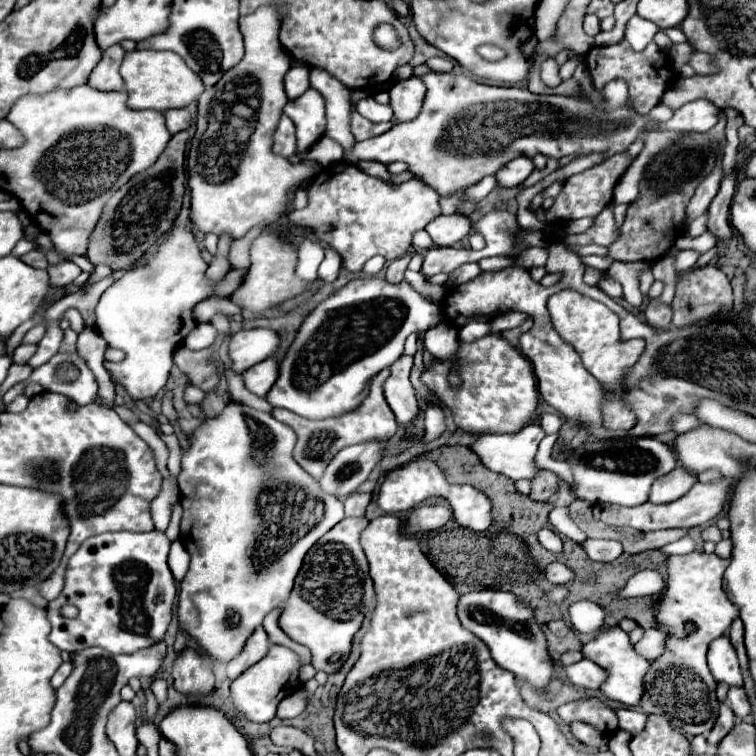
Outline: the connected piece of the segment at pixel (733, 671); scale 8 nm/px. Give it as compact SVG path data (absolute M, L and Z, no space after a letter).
M720 636L710 644L708 668L716 678L716 682L724 682L728 686L738 686L738 688L744 686L744 676L738 664L736 650L726 636Z

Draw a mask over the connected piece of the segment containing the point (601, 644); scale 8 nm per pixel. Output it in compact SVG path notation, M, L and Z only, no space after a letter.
M614 626L610 630L602 632L598 638L584 644L582 652L584 652L584 656L588 660L592 660L598 666L602 666L604 670L608 670L608 680L600 686L600 690L604 692L606 698L616 700L616 702L626 704L626 706L638 706L640 704L640 698L644 694L644 676L646 676L652 662L646 660L644 656L640 656L634 650L634 644L630 642L630 638L628 638L628 634L624 630Z

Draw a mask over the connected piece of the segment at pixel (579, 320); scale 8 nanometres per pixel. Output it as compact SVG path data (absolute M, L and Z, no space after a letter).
M562 290L554 294L548 302L548 310L552 316L552 326L560 334L564 342L574 346L574 350L580 354L584 368L598 378L602 384L606 396L602 402L602 426L608 430L630 430L636 424L636 414L626 406L626 388L624 388L624 372L630 370L638 358L642 356L646 342L642 338L622 342L619 332L619 318L604 304L580 296L572 290Z

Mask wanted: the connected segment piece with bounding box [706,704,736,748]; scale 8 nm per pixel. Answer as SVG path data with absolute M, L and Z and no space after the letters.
M720 704L720 716L718 716L718 720L716 720L716 724L714 724L714 728L710 730L710 734L708 734L708 744L710 746L718 746L718 742L732 730L732 726L734 726L734 722L736 722L736 718L734 718L734 712L730 710L730 706L728 704Z

